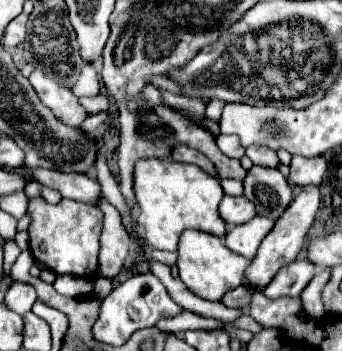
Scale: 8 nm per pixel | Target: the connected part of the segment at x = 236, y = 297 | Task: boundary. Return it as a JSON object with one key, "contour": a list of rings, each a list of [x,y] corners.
{"contour":[[[241,284],[239,288],[233,288],[229,290],[225,296],[223,296],[223,304],[229,306],[229,308],[247,308],[251,304],[251,294],[253,290],[245,284]]]}

